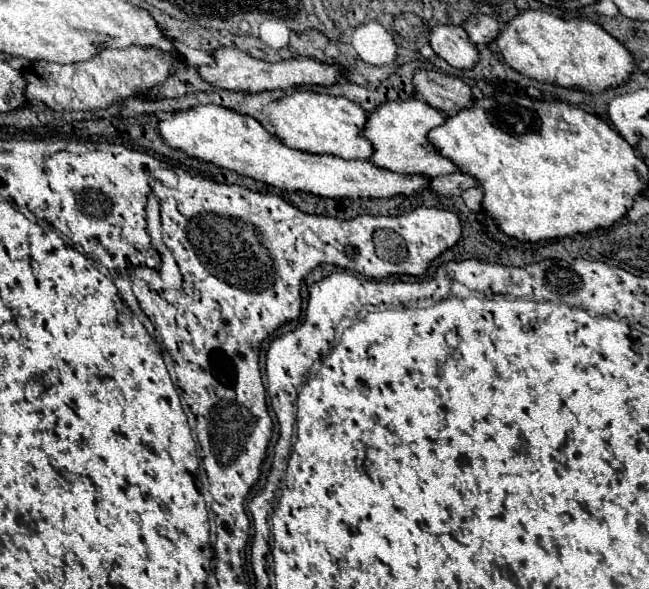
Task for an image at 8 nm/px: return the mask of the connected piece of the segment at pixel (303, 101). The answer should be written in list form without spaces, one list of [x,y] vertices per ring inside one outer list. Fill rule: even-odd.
[[[296,91],[268,105],[266,115],[274,125],[274,133],[292,149],[308,153],[328,153],[342,159],[370,159],[374,147],[360,135],[368,113],[354,101],[346,97],[320,95],[310,91]]]

